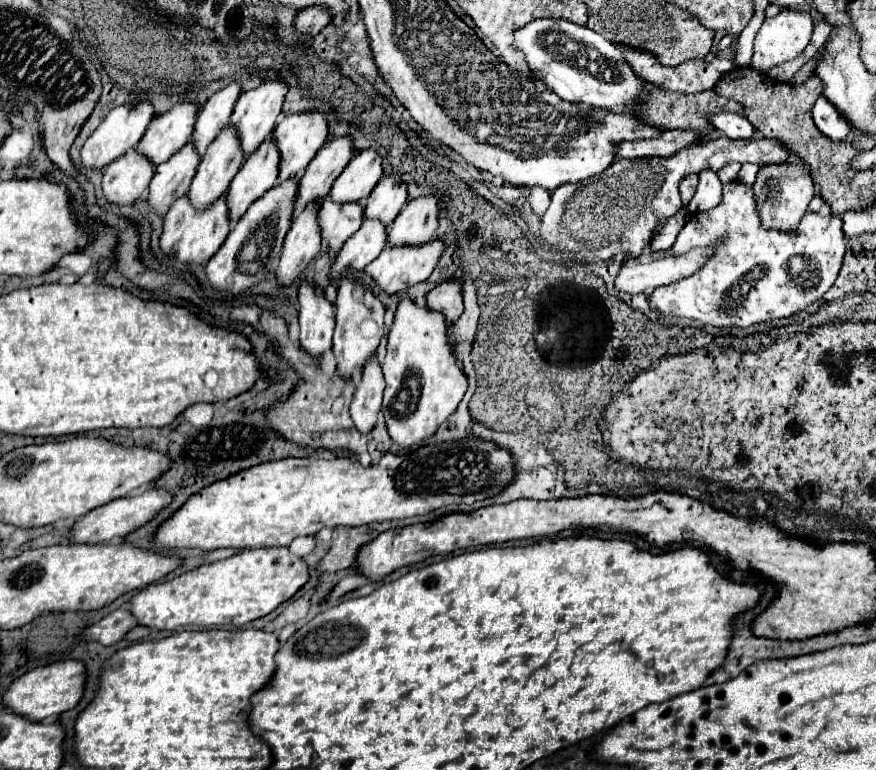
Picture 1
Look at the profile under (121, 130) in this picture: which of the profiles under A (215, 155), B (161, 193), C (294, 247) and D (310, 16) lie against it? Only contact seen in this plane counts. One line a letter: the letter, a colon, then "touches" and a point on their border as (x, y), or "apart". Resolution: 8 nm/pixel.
A: apart
B: apart
C: apart
D: apart

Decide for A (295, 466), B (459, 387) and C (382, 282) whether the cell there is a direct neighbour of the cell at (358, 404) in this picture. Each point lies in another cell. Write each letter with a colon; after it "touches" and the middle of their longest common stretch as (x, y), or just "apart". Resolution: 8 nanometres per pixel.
A: apart
B: touches (383, 390)
C: apart

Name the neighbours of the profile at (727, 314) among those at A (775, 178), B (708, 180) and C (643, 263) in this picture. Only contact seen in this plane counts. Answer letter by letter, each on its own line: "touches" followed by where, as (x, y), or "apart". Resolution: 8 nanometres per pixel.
A: touches (773, 229)
B: touches (719, 204)
C: touches (692, 271)

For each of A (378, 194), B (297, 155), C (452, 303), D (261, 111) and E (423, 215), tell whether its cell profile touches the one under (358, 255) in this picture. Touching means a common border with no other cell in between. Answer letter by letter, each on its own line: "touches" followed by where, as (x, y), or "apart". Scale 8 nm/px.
A: touches (375, 219)
B: apart
C: apart
D: apart
E: touches (386, 235)

